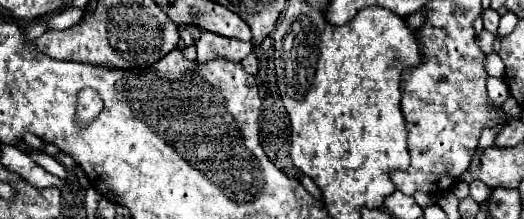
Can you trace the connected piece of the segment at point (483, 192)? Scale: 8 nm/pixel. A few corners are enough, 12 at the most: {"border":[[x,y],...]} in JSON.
{"border":[[482,181],[470,183],[470,197],[476,203],[488,199],[488,185]]}

